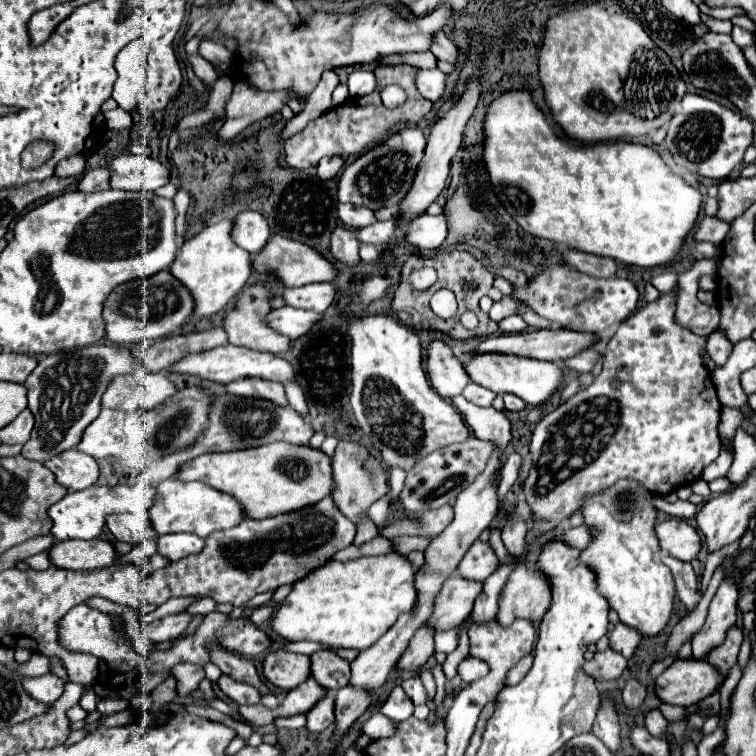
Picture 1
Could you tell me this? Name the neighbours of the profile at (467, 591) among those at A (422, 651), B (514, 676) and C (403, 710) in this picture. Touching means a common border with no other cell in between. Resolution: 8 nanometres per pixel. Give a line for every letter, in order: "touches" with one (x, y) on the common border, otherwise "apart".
A: touches (430, 627)
B: apart
C: apart

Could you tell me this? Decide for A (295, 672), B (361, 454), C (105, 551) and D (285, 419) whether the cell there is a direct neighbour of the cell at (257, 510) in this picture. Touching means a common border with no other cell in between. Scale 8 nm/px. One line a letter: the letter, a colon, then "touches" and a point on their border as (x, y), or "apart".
A: apart
B: touches (331, 475)
C: apart
D: touches (240, 449)

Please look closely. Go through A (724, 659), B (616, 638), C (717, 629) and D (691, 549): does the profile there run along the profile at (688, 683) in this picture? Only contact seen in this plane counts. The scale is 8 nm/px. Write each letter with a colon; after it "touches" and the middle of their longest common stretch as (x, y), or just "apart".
A: touches (715, 668)
B: apart
C: touches (698, 659)
D: apart

